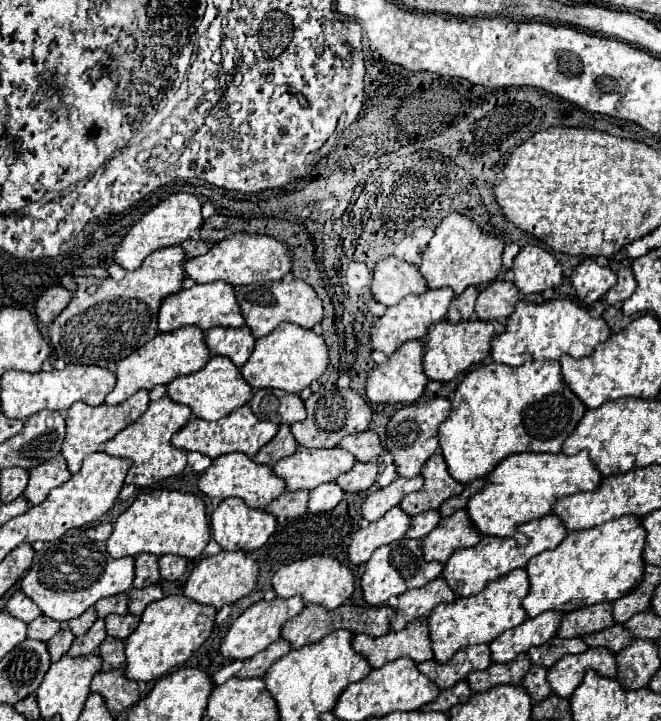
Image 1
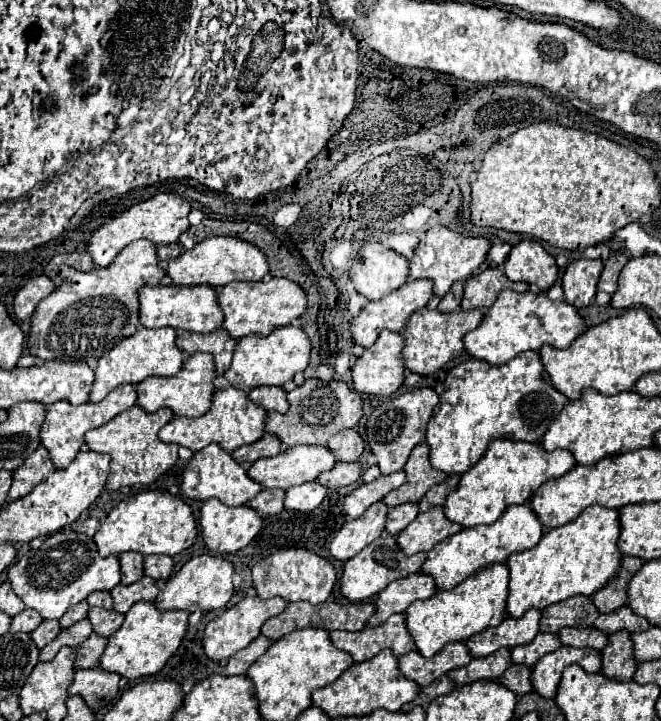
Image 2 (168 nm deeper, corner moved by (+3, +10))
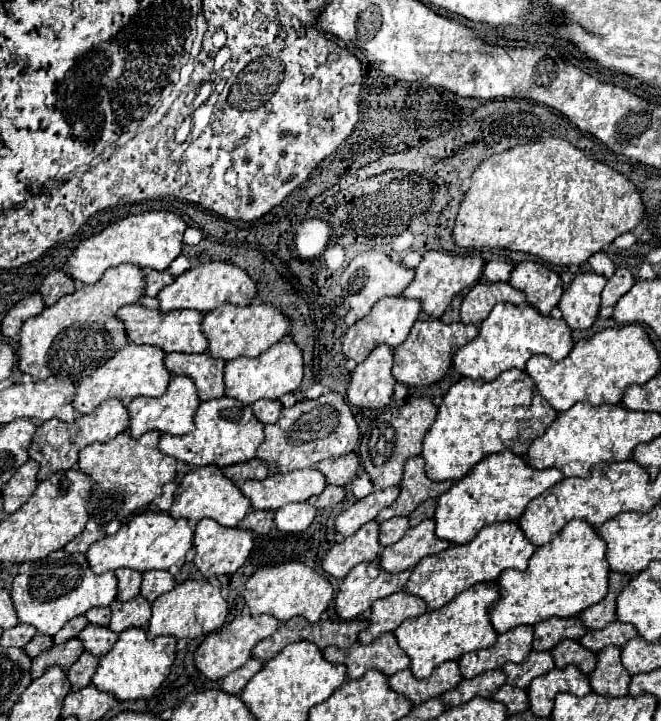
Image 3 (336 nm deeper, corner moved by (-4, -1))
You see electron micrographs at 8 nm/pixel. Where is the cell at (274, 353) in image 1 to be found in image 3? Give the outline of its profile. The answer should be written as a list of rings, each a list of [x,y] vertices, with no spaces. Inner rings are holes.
[[[285,337],[255,359],[239,357],[229,361],[223,371],[223,381],[225,381],[225,395],[241,401],[243,405],[251,405],[259,399],[279,399],[285,393],[293,393],[303,381],[301,349],[289,337]]]

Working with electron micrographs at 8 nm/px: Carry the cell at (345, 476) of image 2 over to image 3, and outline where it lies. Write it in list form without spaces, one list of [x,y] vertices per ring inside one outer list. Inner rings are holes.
[[[327,485],[321,495],[317,495],[317,497],[311,499],[311,503],[313,503],[317,509],[327,509],[327,507],[333,507],[333,505],[341,503],[343,497],[345,497],[345,489],[343,489],[343,487]]]

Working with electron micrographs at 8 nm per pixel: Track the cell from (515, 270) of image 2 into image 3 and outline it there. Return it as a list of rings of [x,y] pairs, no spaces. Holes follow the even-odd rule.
[[[537,261],[519,263],[513,269],[509,283],[515,289],[523,291],[527,303],[535,307],[541,315],[549,315],[563,295],[561,277]]]

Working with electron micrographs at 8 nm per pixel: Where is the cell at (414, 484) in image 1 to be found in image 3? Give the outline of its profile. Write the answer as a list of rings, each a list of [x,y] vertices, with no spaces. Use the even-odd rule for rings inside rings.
[[[389,487],[389,489],[383,489],[383,491],[373,491],[367,497],[355,501],[347,511],[343,511],[335,519],[335,531],[343,537],[353,535],[365,523],[373,521],[381,509],[389,507],[397,499],[397,495],[399,495],[399,489]]]

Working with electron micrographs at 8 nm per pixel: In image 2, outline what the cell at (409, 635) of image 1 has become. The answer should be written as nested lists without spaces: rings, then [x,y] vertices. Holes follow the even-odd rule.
[[[404,614],[390,616],[384,624],[372,628],[366,626],[360,632],[344,632],[344,630],[332,630],[330,638],[336,648],[346,650],[354,662],[364,662],[372,656],[376,656],[380,650],[390,648],[394,656],[408,654],[416,648],[414,638],[410,636],[406,628]]]

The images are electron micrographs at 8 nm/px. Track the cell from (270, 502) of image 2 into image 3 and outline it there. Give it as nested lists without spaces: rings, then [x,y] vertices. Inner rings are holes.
[[[257,509],[249,511],[237,527],[251,531],[255,535],[265,535],[275,527],[273,525],[273,511],[257,511]]]

